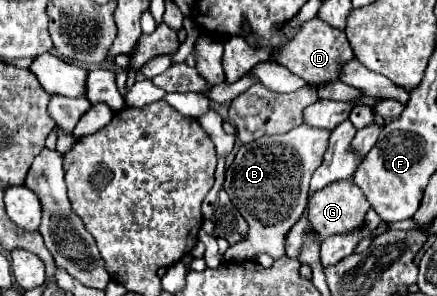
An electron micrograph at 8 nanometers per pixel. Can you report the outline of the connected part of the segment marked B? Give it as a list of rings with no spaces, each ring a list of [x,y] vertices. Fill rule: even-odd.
[[[300,125],[288,133],[262,137],[246,143],[234,155],[226,169],[224,189],[236,203],[238,211],[248,221],[248,235],[230,246],[223,254],[225,261],[248,261],[258,253],[268,253],[272,259],[284,257],[284,243],[290,227],[300,219],[308,203],[308,187],[312,173],[320,167],[322,155],[328,149],[330,131]]]

